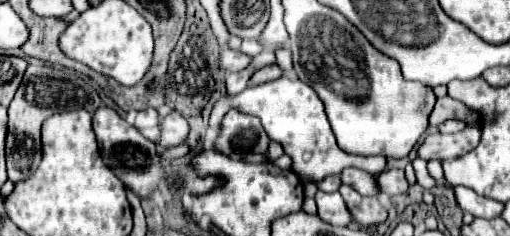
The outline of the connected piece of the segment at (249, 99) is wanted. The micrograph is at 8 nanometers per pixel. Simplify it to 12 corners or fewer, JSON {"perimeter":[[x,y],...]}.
{"perimeter":[[280,77],[224,95],[230,107],[262,119],[272,141],[306,181],[346,167],[382,173],[386,157],[342,151],[322,99],[300,79]]}

